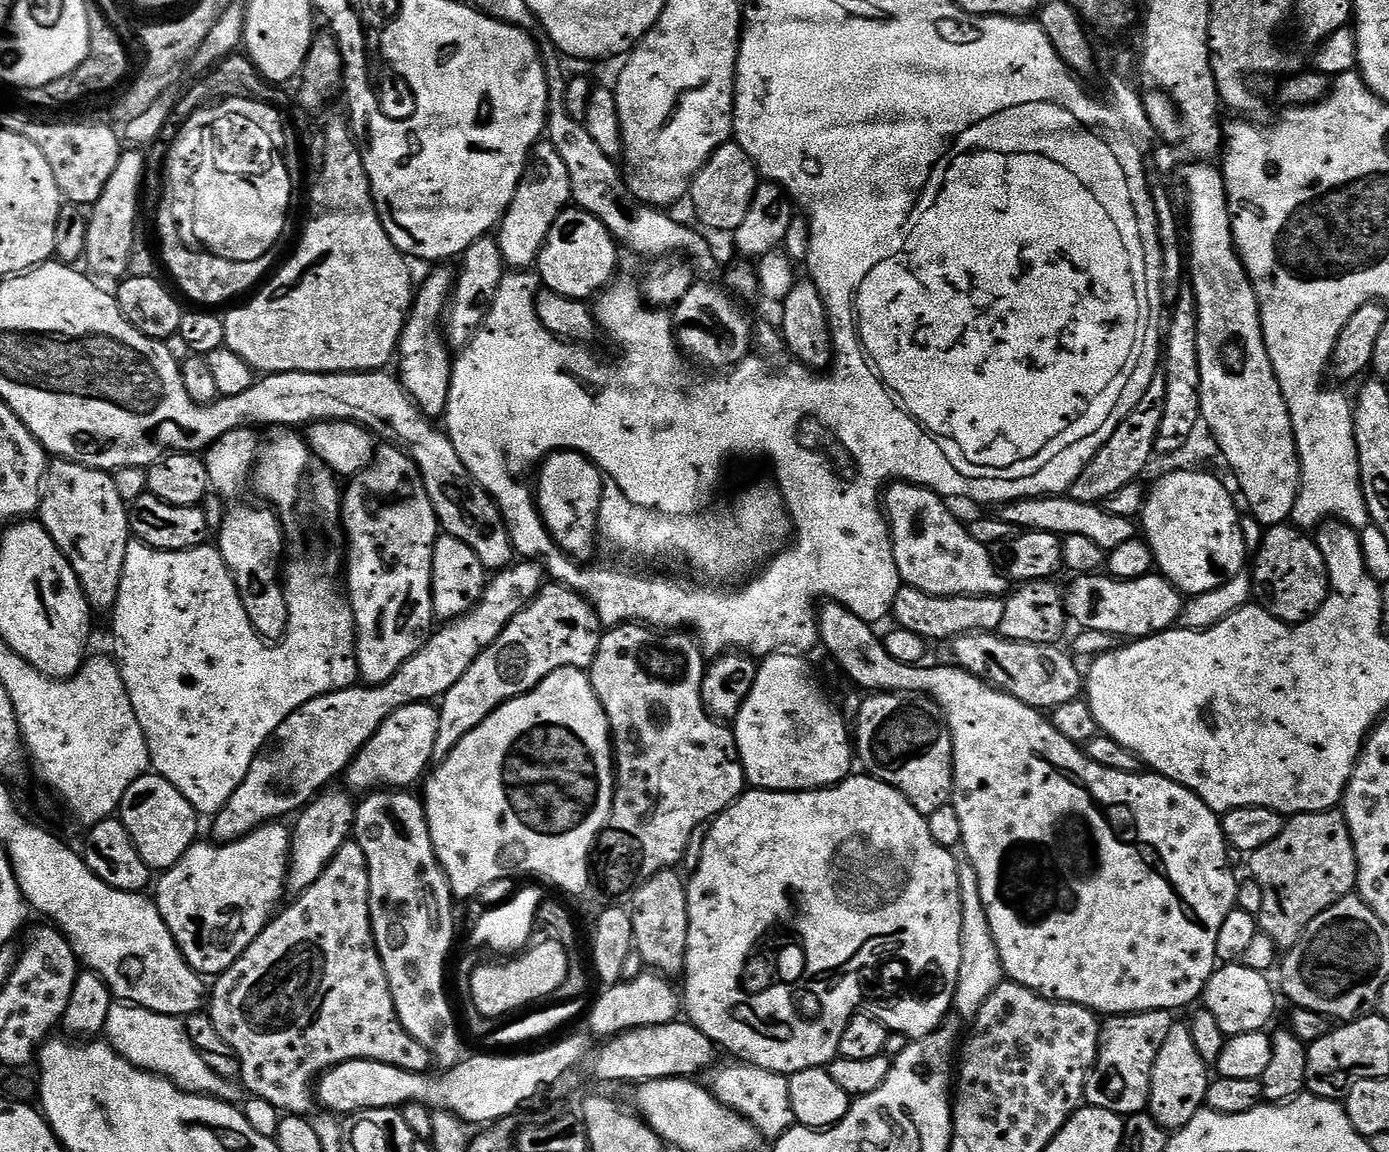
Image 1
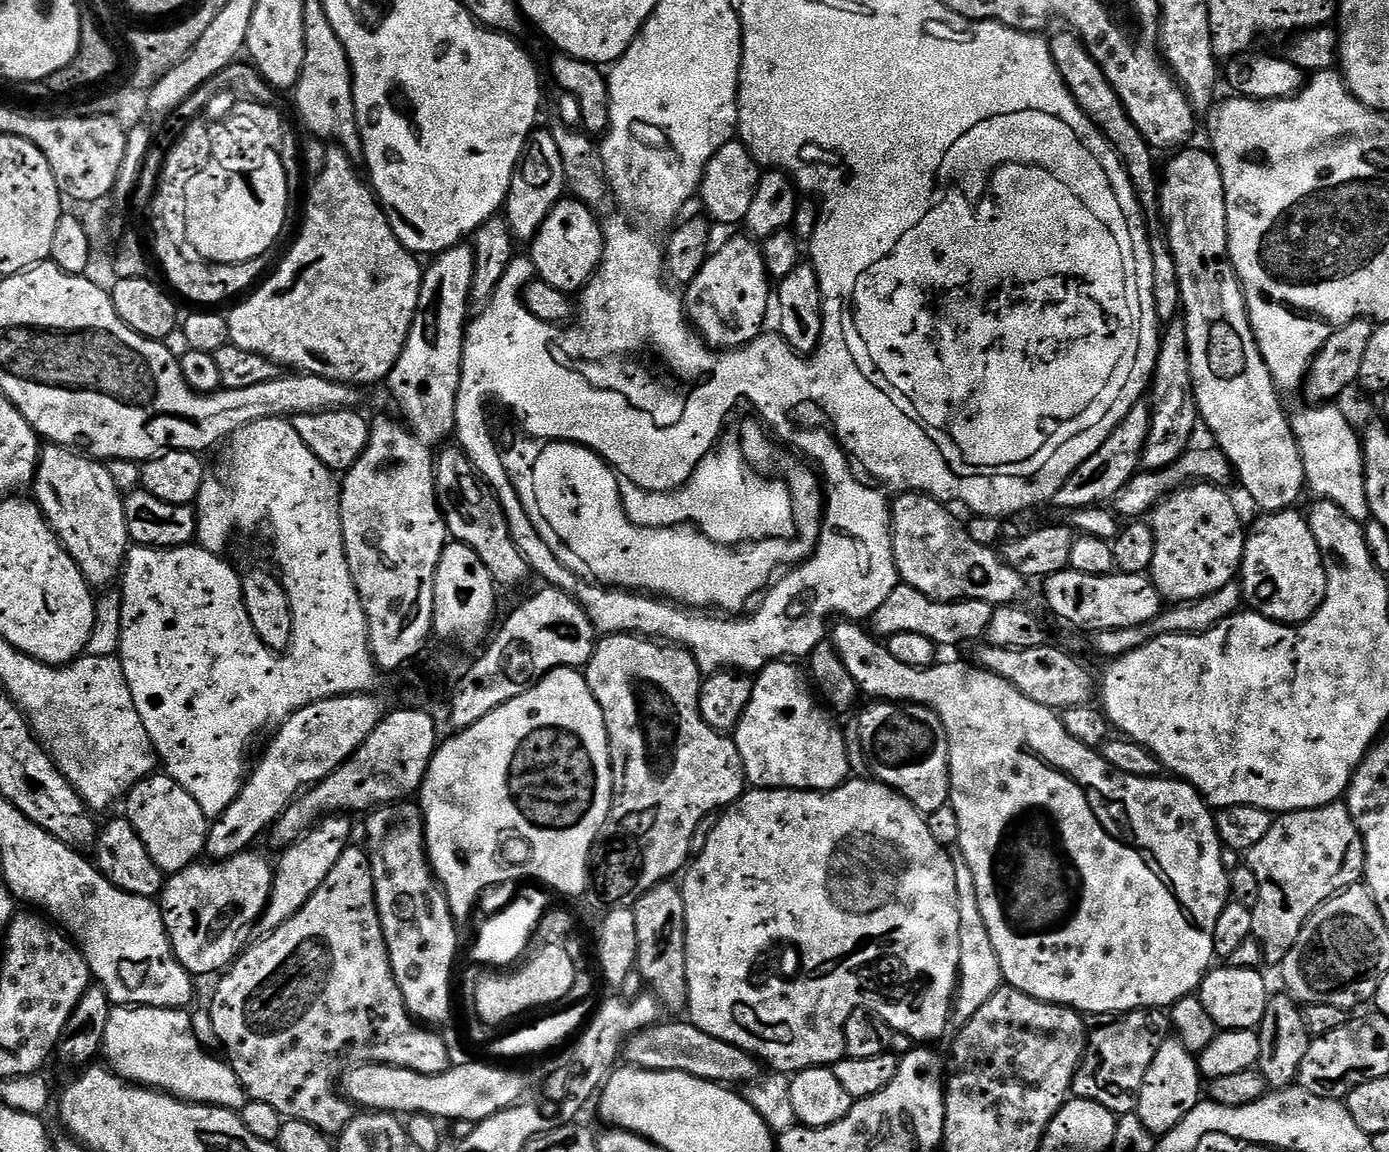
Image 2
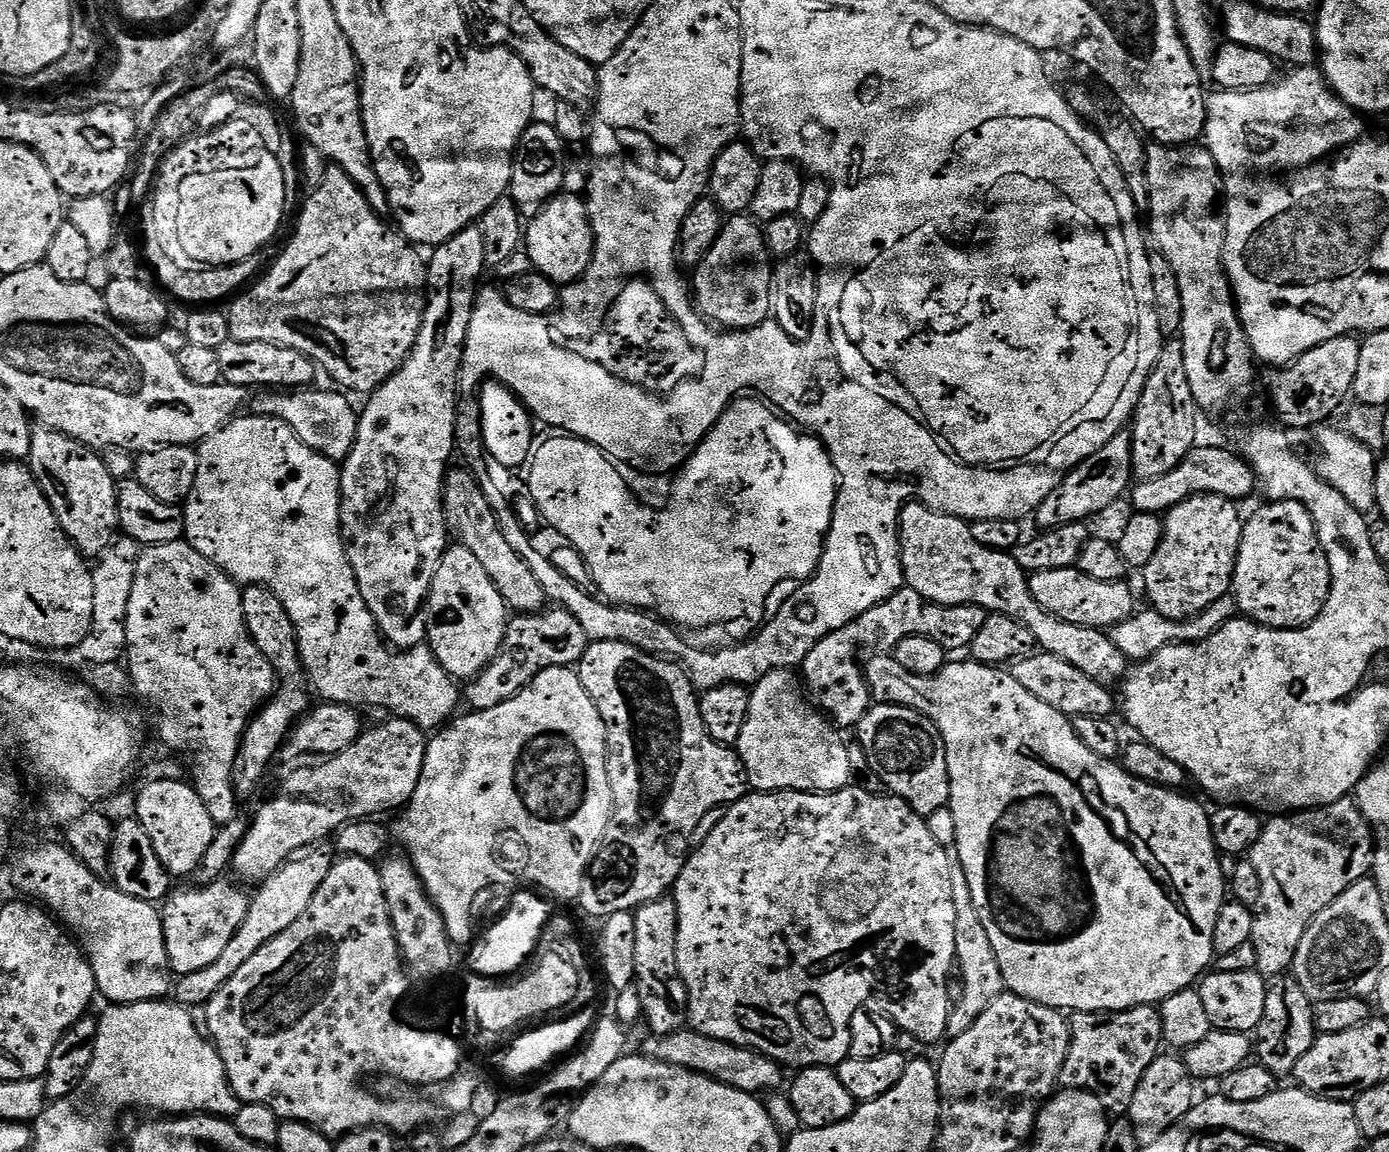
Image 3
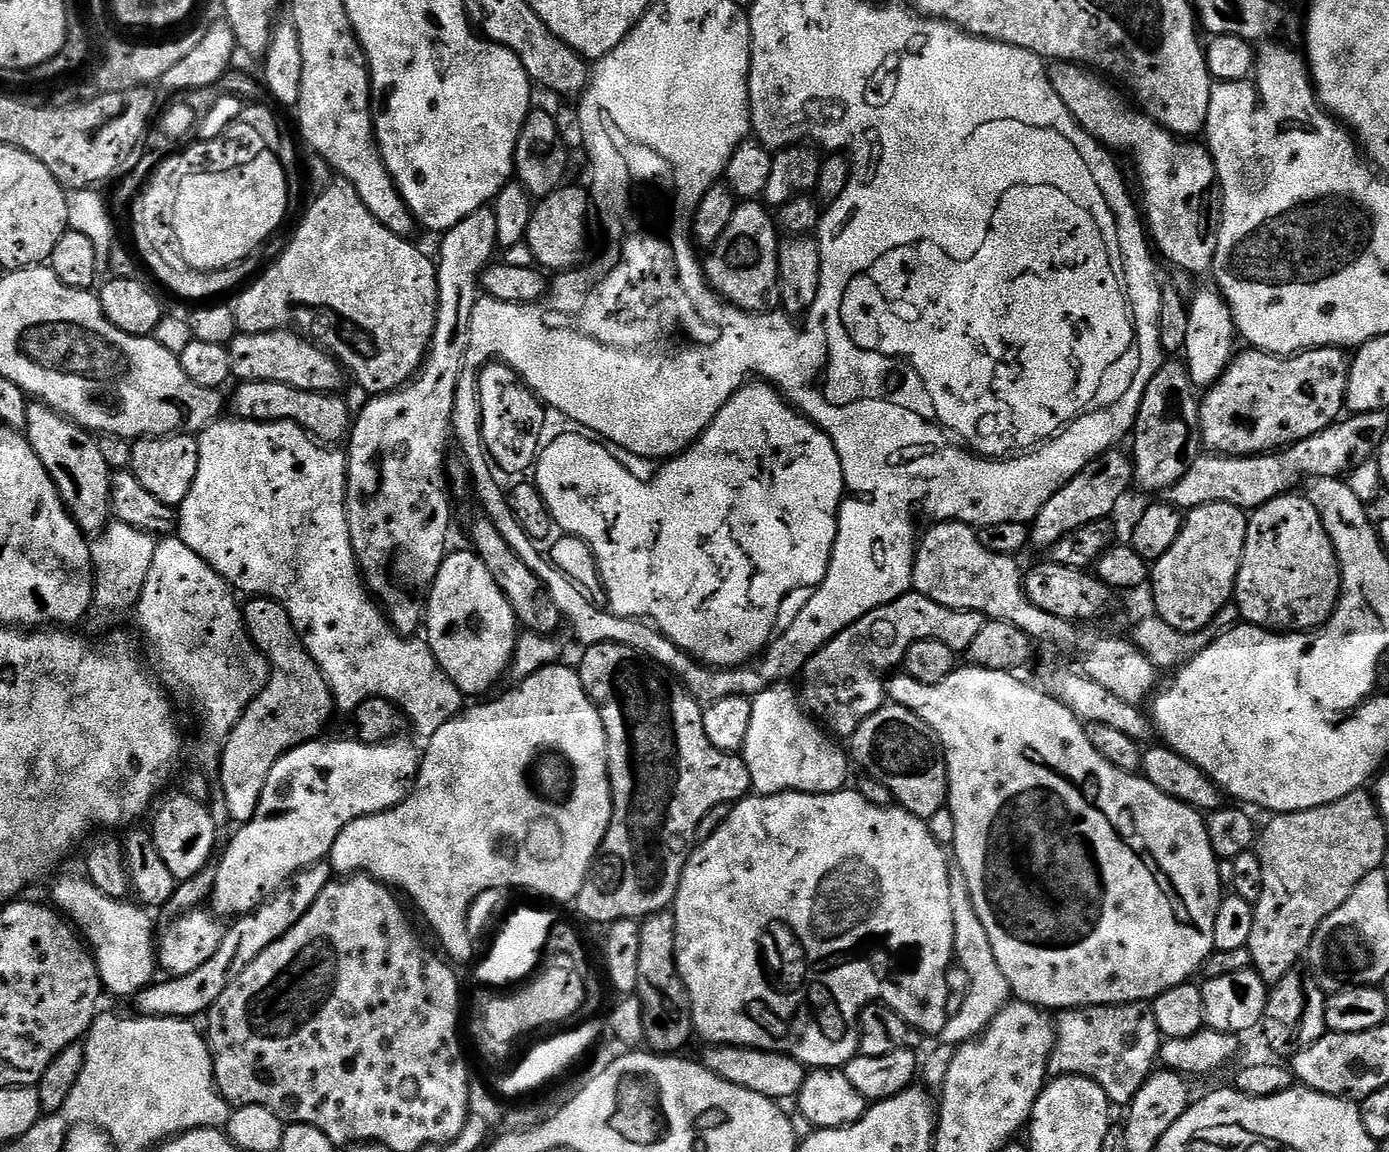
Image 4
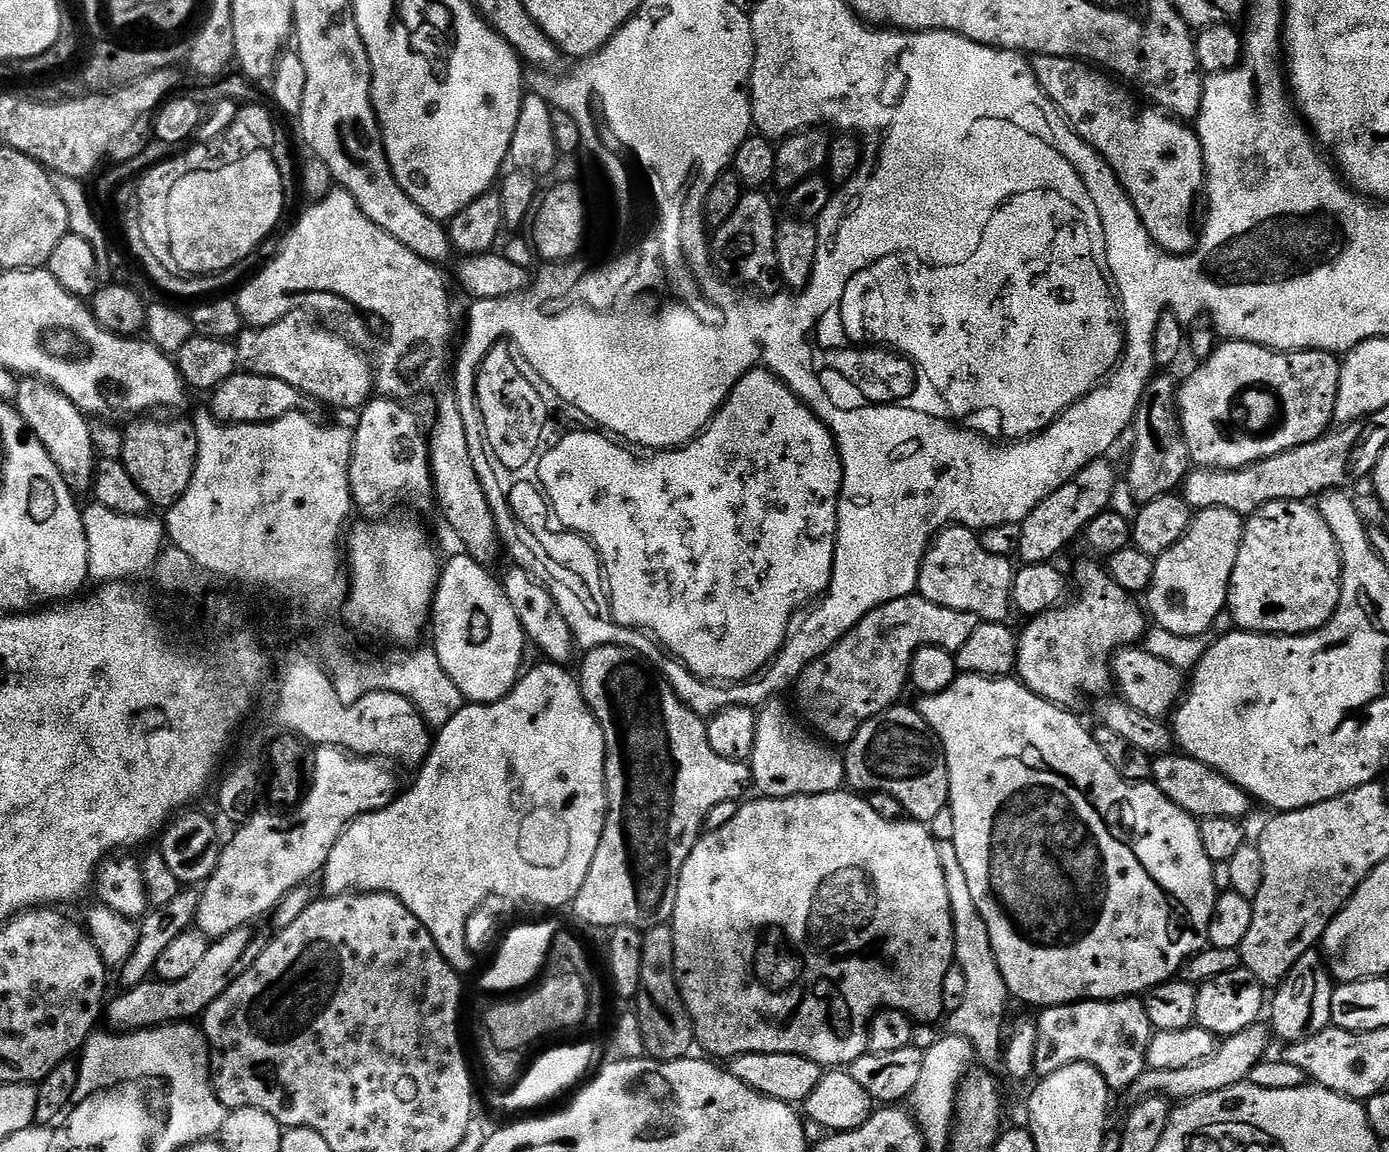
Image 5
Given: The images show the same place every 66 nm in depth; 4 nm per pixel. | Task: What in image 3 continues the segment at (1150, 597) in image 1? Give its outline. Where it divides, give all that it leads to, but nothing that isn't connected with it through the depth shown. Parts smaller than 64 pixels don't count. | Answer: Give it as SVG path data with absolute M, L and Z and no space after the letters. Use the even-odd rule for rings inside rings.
M1077 567L1031 573L1028 585L1030 594L1034 594L1034 602L1038 602L1044 612L1054 614L1054 618L1062 618L1062 622L1070 622L1074 626L1111 630L1133 616L1138 608L1136 596L1128 582L1098 582L1098 578L1086 578L1086 574L1082 574Z

